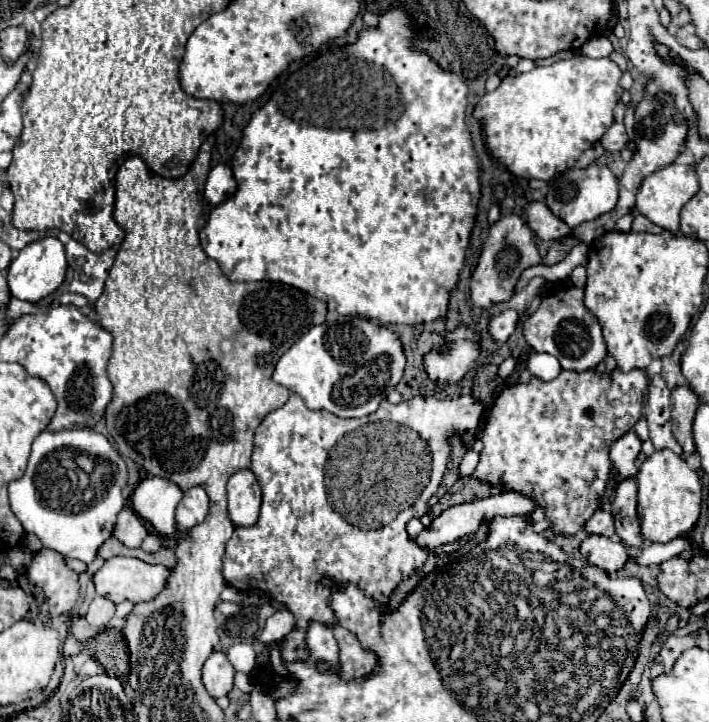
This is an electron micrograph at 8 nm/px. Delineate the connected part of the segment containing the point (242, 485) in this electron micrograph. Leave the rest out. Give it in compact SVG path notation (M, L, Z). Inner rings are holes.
M240 469L228 479L228 515L236 527L250 527L258 521L262 489L250 469Z

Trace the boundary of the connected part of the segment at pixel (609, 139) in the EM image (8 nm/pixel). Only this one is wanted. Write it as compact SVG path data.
M612 123L600 143L606 151L622 151L628 145L628 135L626 135L624 123Z

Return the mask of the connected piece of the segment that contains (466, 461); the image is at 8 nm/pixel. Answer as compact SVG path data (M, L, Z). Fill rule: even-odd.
M470 449L470 451L464 455L462 463L460 463L460 477L472 475L474 469L476 469L476 465L478 465L478 459L480 459L480 453L476 453L474 449Z

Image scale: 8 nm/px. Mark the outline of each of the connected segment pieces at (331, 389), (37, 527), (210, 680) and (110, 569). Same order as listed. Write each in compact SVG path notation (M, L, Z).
M338 317L304 333L280 357L272 379L298 393L308 409L326 409L338 417L366 417L402 379L404 365L402 345L392 331L368 319Z
M66 429L58 433L44 431L32 443L32 453L24 475L8 485L10 507L16 519L22 523L24 531L34 533L46 549L54 549L64 557L90 563L96 557L98 547L112 535L116 515L126 503L126 499L122 497L126 477L126 463L122 461L118 451L108 443L108 439L96 433L94 429Z
M214 651L208 661L204 663L204 669L202 669L202 681L204 681L204 687L206 691L218 699L222 695L228 695L230 689L234 687L234 667L232 663L228 661L226 653L222 651Z
M110 557L92 575L92 581L94 581L96 593L114 603L122 603L124 599L130 599L132 603L142 603L142 601L154 599L162 591L168 575L170 571L164 565L146 565L144 561L130 559L130 557Z

